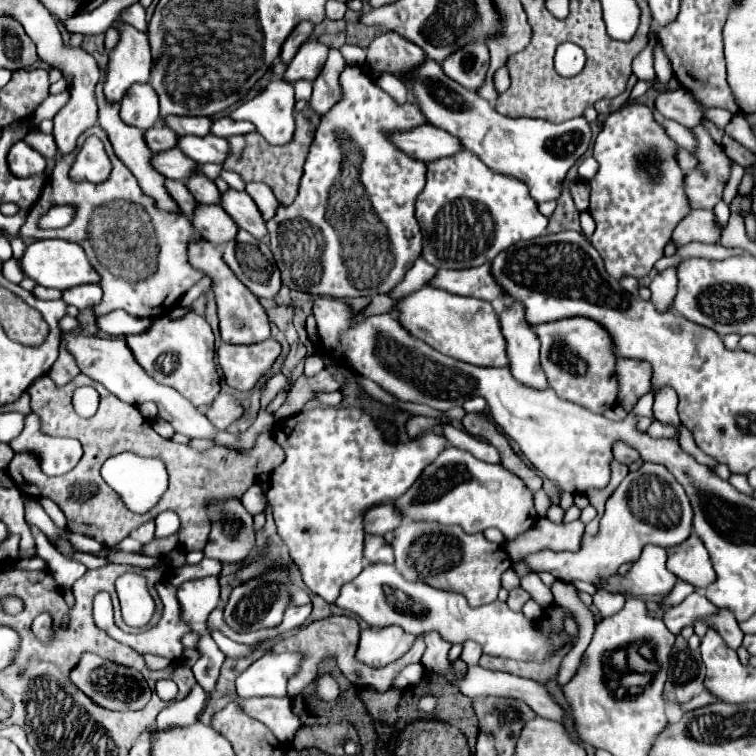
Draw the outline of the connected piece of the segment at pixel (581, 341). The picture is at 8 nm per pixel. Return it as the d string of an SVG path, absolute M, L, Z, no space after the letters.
M565 317L559 321L551 321L551 323L541 323L535 327L539 339L541 339L541 365L543 371L547 375L549 385L555 389L555 393L561 399L573 401L583 405L585 409L593 411L593 413L603 413L605 409L613 407L617 401L617 391L619 391L619 377L617 377L617 355L615 355L615 347L611 341L611 335L607 331L603 331L603 327L599 327L597 321L587 319L587 317Z

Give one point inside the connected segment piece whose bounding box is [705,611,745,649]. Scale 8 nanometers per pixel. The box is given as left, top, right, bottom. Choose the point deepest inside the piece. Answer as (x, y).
(724, 622)

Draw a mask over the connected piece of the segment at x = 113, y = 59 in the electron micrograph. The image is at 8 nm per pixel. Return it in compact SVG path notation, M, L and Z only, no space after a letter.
M115 21L113 27L121 31L121 39L109 55L103 91L107 99L121 101L133 83L149 81L153 57L147 33L141 33L123 21Z

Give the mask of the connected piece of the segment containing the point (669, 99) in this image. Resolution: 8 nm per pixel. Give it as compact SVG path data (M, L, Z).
M681 87L673 93L661 93L655 97L655 109L685 127L697 127L703 119L703 105Z

